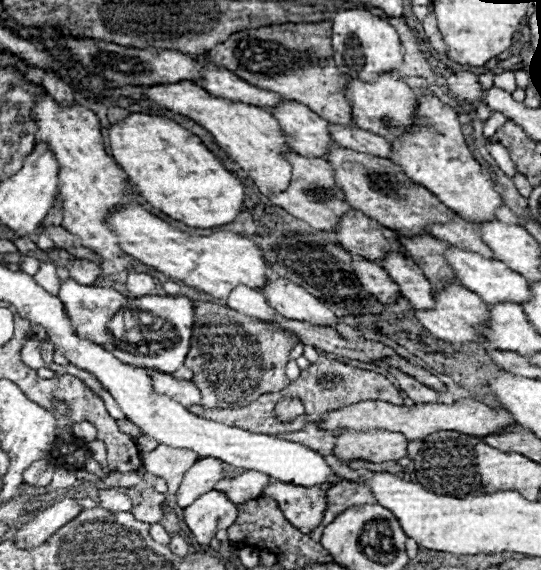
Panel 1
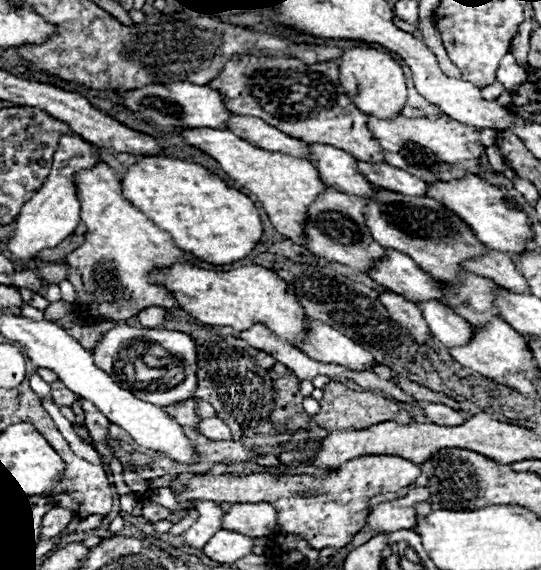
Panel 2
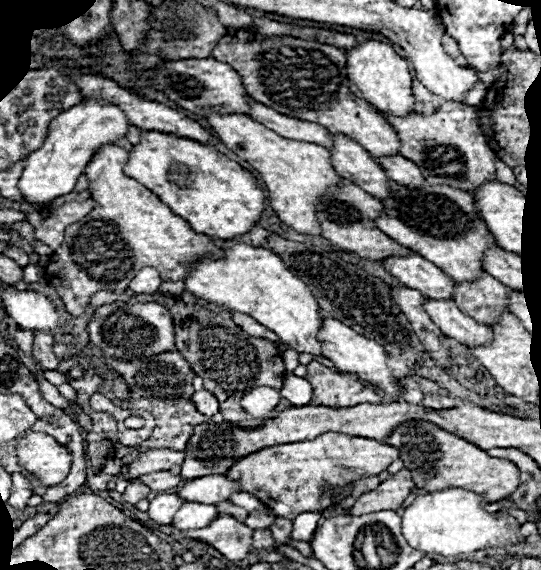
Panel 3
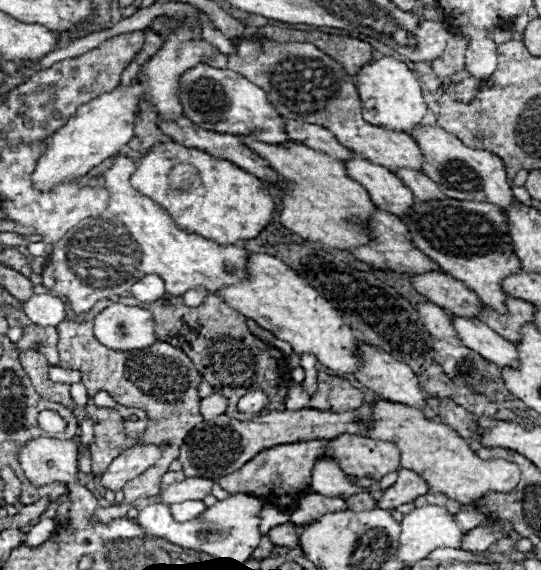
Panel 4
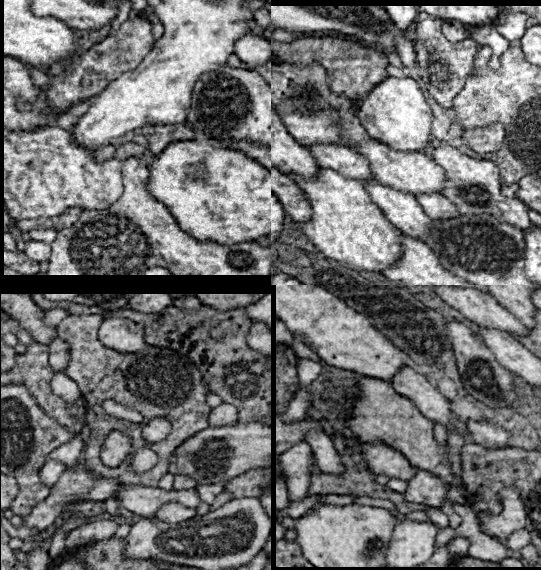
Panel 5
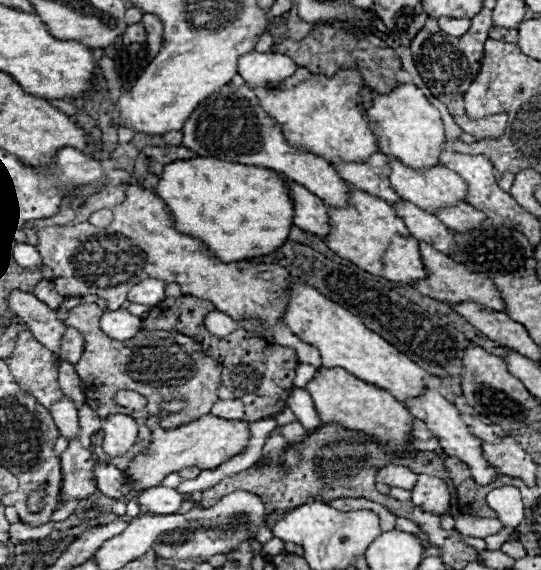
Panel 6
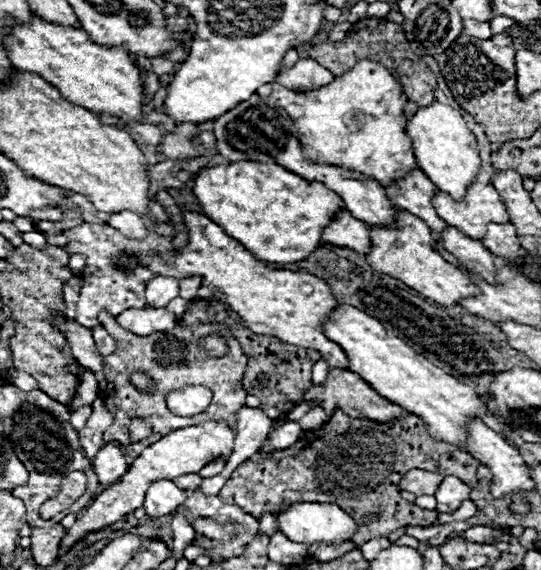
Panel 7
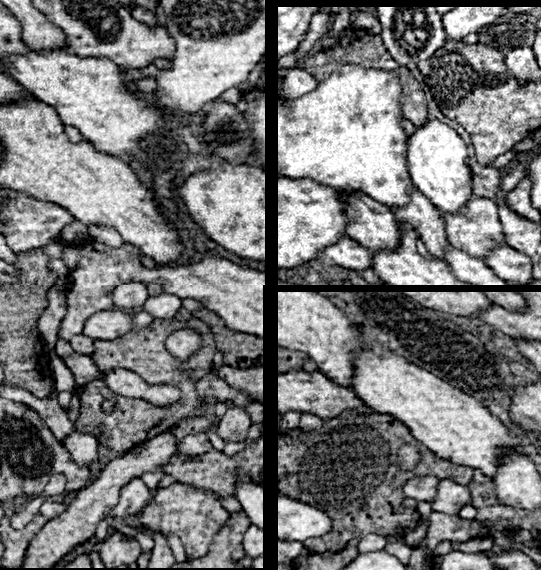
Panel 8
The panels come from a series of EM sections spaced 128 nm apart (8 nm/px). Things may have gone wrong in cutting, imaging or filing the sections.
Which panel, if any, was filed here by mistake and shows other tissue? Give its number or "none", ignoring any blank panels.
none

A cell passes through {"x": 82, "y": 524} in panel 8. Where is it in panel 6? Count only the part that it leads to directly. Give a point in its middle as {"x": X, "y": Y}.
{"x": 209, "y": 442}

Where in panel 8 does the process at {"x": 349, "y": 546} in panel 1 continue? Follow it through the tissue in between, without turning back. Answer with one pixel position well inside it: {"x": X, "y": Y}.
{"x": 290, "y": 521}

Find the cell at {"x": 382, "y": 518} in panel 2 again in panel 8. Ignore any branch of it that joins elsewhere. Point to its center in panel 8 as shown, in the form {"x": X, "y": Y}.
{"x": 452, "y": 498}

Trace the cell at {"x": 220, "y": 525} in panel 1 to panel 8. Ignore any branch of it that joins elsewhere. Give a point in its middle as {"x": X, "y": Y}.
{"x": 135, "y": 497}

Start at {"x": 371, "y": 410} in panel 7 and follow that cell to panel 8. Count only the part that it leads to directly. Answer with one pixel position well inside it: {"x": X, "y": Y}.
{"x": 310, "y": 392}

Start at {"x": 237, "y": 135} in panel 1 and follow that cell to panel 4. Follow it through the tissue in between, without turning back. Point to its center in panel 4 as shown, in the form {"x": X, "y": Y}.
{"x": 317, "y": 197}

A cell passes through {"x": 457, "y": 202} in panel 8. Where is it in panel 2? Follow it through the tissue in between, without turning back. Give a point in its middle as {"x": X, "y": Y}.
{"x": 375, "y": 82}

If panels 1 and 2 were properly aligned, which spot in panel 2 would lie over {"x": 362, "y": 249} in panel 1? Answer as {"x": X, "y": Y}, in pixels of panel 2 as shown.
{"x": 373, "y": 272}

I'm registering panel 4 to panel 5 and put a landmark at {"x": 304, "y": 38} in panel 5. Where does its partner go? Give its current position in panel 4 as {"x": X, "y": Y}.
{"x": 304, "y": 33}

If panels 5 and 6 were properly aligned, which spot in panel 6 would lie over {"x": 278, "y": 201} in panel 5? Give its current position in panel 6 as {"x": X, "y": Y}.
{"x": 278, "y": 196}

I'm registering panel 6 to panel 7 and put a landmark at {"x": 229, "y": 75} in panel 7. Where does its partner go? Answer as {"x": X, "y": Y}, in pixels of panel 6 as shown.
{"x": 204, "y": 76}

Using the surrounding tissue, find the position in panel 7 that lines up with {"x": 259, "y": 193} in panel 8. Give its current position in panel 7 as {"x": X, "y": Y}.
{"x": 287, "y": 194}

